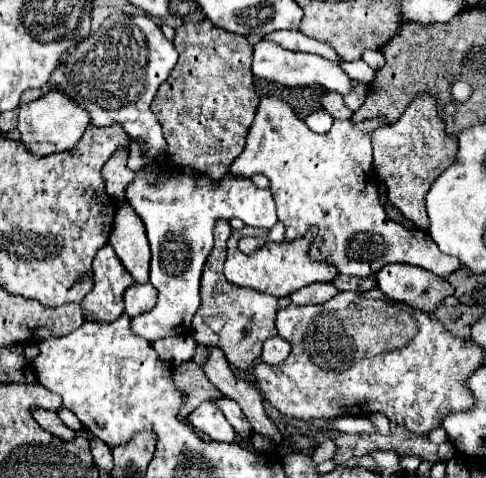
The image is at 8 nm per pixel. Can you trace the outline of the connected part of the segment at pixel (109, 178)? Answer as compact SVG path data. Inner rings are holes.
M119 148L101 170L105 180L105 192L117 203L125 200L125 186L129 186L129 182L133 182L135 178L135 172L127 167L127 160L128 152Z

